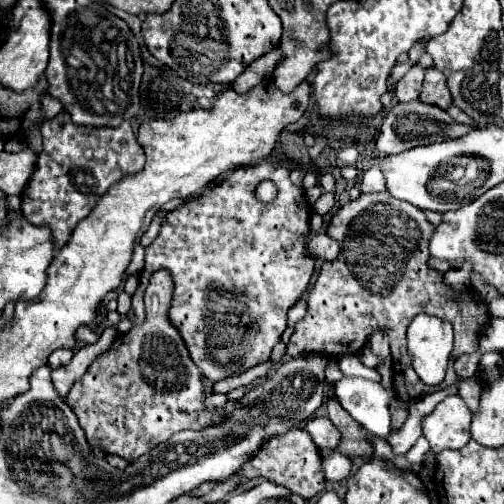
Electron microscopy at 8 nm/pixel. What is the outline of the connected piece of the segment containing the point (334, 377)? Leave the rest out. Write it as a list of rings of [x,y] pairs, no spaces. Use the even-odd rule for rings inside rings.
[[[336,358],[330,359],[330,363],[325,369],[325,377],[327,383],[336,383],[336,381],[343,377],[343,373],[340,371],[336,363]]]

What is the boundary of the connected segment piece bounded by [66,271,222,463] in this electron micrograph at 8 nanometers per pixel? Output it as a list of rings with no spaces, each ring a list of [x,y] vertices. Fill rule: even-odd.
[[[156,271],[156,275],[150,277],[150,285],[146,287],[144,293],[146,321],[134,325],[132,331],[126,335],[118,335],[110,345],[110,349],[102,353],[78,381],[74,381],[70,393],[66,395],[66,403],[72,407],[74,415],[78,417],[78,423],[84,429],[88,443],[92,447],[100,447],[106,453],[120,455],[128,463],[136,461],[140,455],[148,453],[154,445],[164,443],[164,439],[170,439],[170,435],[182,429],[198,431],[200,427],[208,427],[222,419],[220,415],[212,417],[204,409],[202,375],[198,367],[190,361],[188,349],[178,329],[168,319],[172,291],[174,291],[174,283],[168,271]]]

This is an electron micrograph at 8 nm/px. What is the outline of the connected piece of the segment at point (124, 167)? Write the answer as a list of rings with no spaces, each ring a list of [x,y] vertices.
[[[64,111],[48,121],[42,129],[42,151],[38,153],[36,169],[22,191],[22,213],[34,225],[50,225],[54,247],[60,249],[68,241],[76,223],[90,215],[94,203],[120,177],[142,171],[144,151],[136,141],[130,123],[120,127],[86,127],[76,125]]]

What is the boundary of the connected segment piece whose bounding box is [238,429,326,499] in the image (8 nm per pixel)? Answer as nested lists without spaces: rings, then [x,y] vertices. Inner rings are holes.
[[[304,429],[288,431],[288,435],[282,435],[280,439],[270,439],[260,451],[256,451],[252,463],[246,463],[238,471],[238,475],[244,479],[268,479],[272,483],[292,489],[296,495],[302,495],[304,499],[316,497],[326,487],[320,449],[316,447],[316,443],[312,443],[312,437]]]

